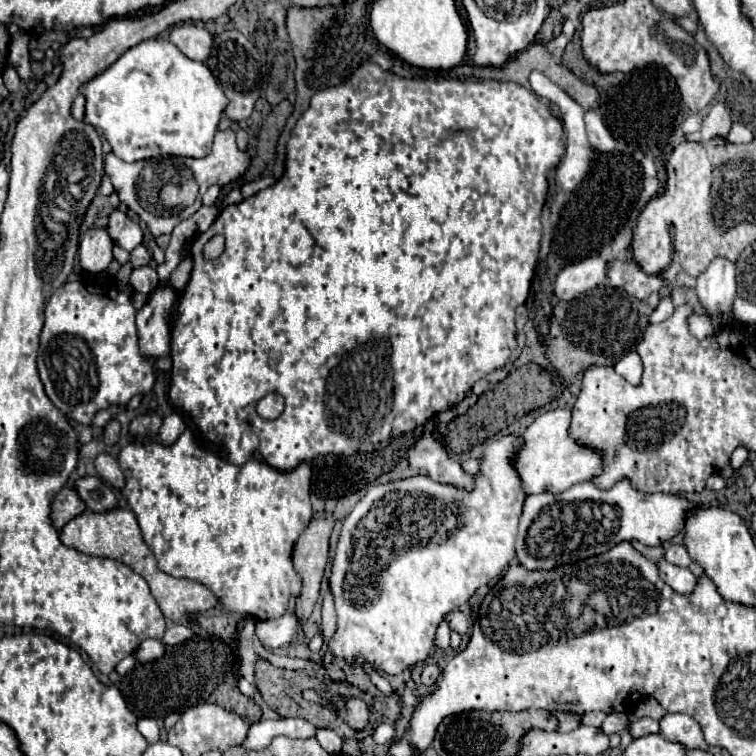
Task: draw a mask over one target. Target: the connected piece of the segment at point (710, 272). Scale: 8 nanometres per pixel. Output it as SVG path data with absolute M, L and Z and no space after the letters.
M715 258L707 270L697 278L695 292L707 314L725 314L733 306L735 292L735 264L727 258Z

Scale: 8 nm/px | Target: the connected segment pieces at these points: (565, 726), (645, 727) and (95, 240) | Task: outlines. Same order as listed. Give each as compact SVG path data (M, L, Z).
M557 712L557 718L561 722L561 732L571 732L581 724L581 718L577 714L569 714L569 712Z
M639 718L639 720L633 722L629 732L631 732L633 738L641 738L641 736L647 736L647 734L657 734L657 732L661 732L661 728L659 728L659 722L655 722L651 718Z
M105 228L89 230L79 244L81 268L91 272L91 274L105 272L109 268L109 264L113 262L111 250L113 250L113 242L111 242Z

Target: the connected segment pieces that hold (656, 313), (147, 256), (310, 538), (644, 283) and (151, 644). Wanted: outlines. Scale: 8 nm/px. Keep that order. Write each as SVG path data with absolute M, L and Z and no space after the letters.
M663 296L661 298L661 302L659 302L659 306L649 314L649 322L663 322L665 318L669 318L671 314L673 314L673 302L671 302L671 298L669 296Z
M137 246L137 248L131 252L131 264L133 264L133 268L147 266L149 260L151 260L151 252L149 252L145 246Z
M317 512L297 540L293 564L303 580L303 590L297 598L295 614L301 620L309 618L313 604L319 598L319 586L329 558L329 536L333 532L333 526L335 518L331 512Z
M621 260L611 262L607 278L611 286L621 290L625 288L629 296L635 296L639 300L647 300L651 292L657 292L665 284L665 280L661 280L659 276L647 276L635 262L621 262Z
M149 638L137 648L135 658L137 658L137 662L153 662L155 658L159 658L163 654L163 650L165 650L165 646L159 640Z

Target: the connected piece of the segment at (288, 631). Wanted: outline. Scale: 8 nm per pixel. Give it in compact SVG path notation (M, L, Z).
M283 614L281 618L257 622L257 636L271 650L285 650L293 646L301 634L303 626L295 614Z

